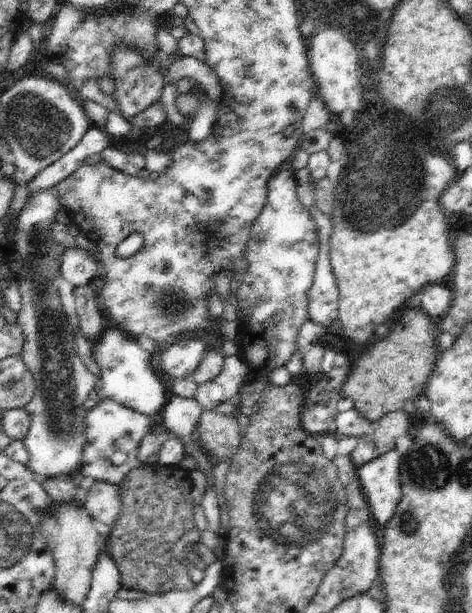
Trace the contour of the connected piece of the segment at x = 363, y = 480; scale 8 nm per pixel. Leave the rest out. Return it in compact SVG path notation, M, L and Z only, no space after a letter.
M392 449L356 469L356 477L360 481L360 487L364 489L370 515L378 525L384 525L392 519L402 499L400 463L402 455Z

